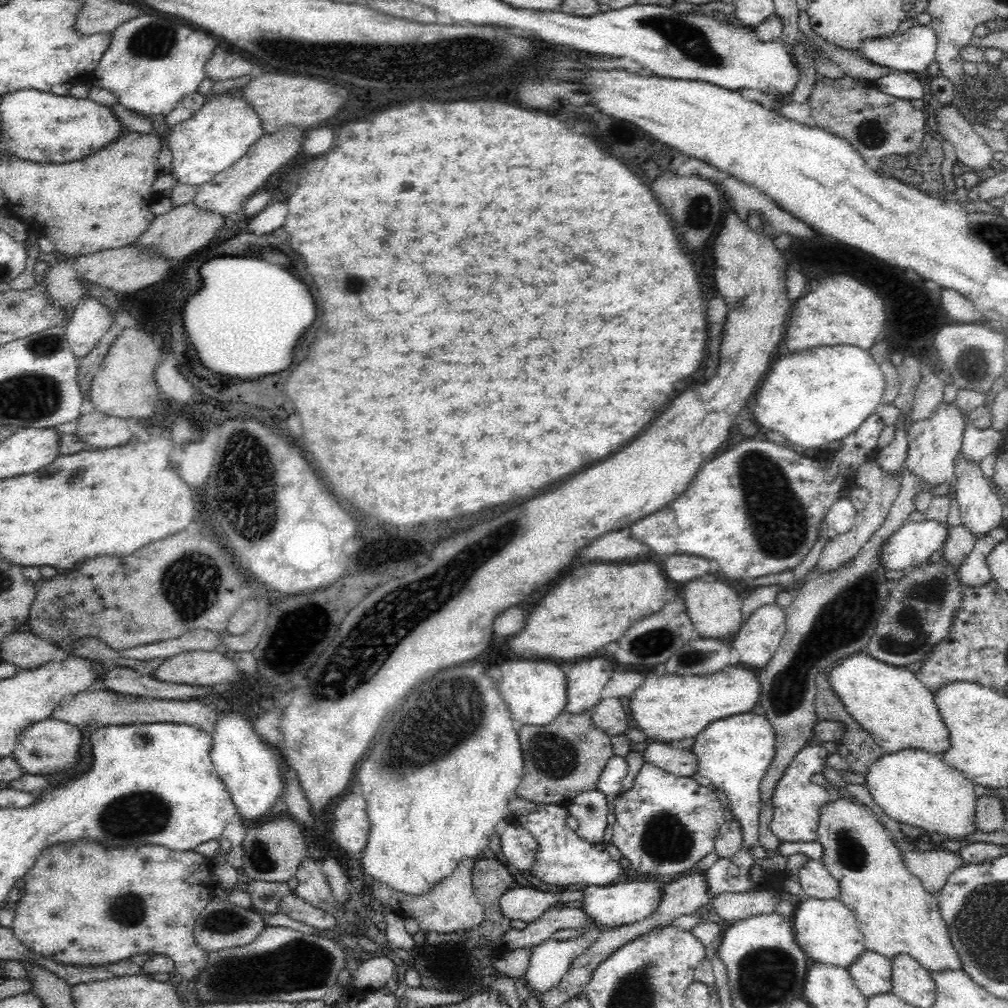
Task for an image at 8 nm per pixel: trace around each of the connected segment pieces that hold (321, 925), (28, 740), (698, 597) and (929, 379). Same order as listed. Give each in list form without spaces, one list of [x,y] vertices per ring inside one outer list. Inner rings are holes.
[[[293,894],[284,896],[278,909],[280,912],[288,914],[290,918],[300,920],[300,922],[319,930],[332,930],[336,924],[336,919],[331,914],[326,914],[303,900],[298,900]]]
[[[50,716],[25,728],[18,735],[11,754],[24,769],[24,774],[44,775],[73,766],[78,757],[80,743],[80,728]]]
[[[701,577],[694,578],[682,585],[680,597],[684,603],[686,615],[695,628],[696,637],[716,637],[724,641],[736,636],[742,628],[741,606],[743,601],[740,601],[736,590],[724,582],[706,581]]]
[[[937,371],[922,376],[911,404],[909,420],[912,423],[928,420],[930,416],[936,414],[938,406],[943,402],[944,387],[937,379]]]

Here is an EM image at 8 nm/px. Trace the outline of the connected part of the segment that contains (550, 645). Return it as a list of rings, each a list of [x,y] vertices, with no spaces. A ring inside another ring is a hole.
[[[650,562],[578,566],[558,578],[546,596],[528,610],[524,630],[514,634],[506,646],[514,654],[530,652],[571,665],[620,640],[632,622],[659,612],[669,599],[664,596],[668,582],[662,574],[662,566],[658,568]]]

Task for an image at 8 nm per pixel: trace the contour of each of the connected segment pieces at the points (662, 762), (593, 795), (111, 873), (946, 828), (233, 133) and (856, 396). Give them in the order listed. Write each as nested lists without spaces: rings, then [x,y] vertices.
[[[647,741],[641,755],[644,763],[653,764],[678,776],[690,777],[695,772],[696,757],[679,745]]]
[[[598,789],[580,791],[566,807],[578,819],[579,829],[576,833],[580,838],[593,845],[603,842],[609,812],[607,795]]]
[[[88,842],[76,844],[76,846],[70,844],[52,846],[52,848],[44,850],[38,856],[36,864],[24,878],[25,888],[22,891],[22,898],[17,902],[11,929],[16,938],[22,941],[22,944],[26,947],[59,963],[95,967],[120,962],[120,960],[126,960],[138,954],[160,955],[167,956],[172,960],[174,973],[180,974],[184,979],[194,981],[206,970],[206,964],[208,964],[207,952],[199,947],[193,937],[193,926],[199,914],[211,902],[213,891],[217,887],[211,877],[211,863],[209,860],[208,857],[204,857],[198,851],[180,852],[160,846],[144,846],[144,848],[138,848],[138,850],[132,850],[132,848],[130,850],[104,850],[104,848],[98,848],[96,844],[88,844]]]
[[[922,748],[884,753],[868,765],[863,785],[874,802],[896,822],[920,826],[955,840],[974,834],[975,784],[961,770],[944,763],[938,753],[930,754]]]
[[[239,90],[214,97],[193,117],[173,127],[168,136],[173,153],[170,173],[176,178],[177,185],[202,186],[219,172],[236,164],[263,135],[258,115],[244,103]]]
[[[852,345],[810,348],[788,353],[770,367],[754,396],[752,420],[762,430],[780,432],[802,448],[842,440],[881,405],[885,378],[868,350]]]

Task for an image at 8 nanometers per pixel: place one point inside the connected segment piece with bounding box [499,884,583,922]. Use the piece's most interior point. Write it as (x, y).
(524, 902)

